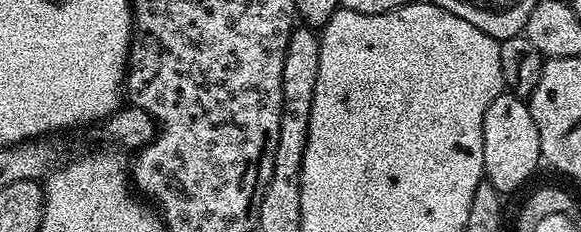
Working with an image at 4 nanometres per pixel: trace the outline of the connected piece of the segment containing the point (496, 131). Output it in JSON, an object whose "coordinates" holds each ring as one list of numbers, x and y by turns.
{"coordinates":[[510,91,500,93,483,120,483,171,485,179,500,195,519,189,541,165,537,123,533,123,528,102]]}

